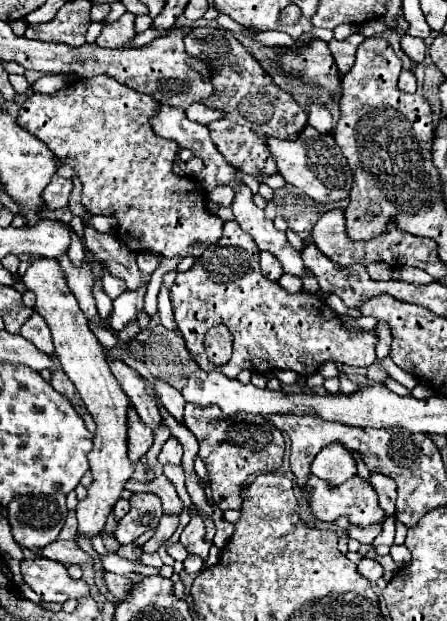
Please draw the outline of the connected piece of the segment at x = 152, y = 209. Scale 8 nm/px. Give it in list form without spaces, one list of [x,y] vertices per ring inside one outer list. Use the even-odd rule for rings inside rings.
[[[107,76],[75,80],[67,92],[31,94],[19,108],[17,122],[47,144],[47,148],[63,162],[77,170],[83,184],[81,202],[91,214],[115,216],[119,220],[119,240],[123,240],[133,252],[155,252],[165,258],[195,256],[215,244],[221,238],[223,220],[205,208],[205,192],[199,180],[181,178],[173,174],[175,146],[171,140],[159,138],[149,126],[149,118],[155,114],[159,102],[151,96],[135,92],[117,80]]]

